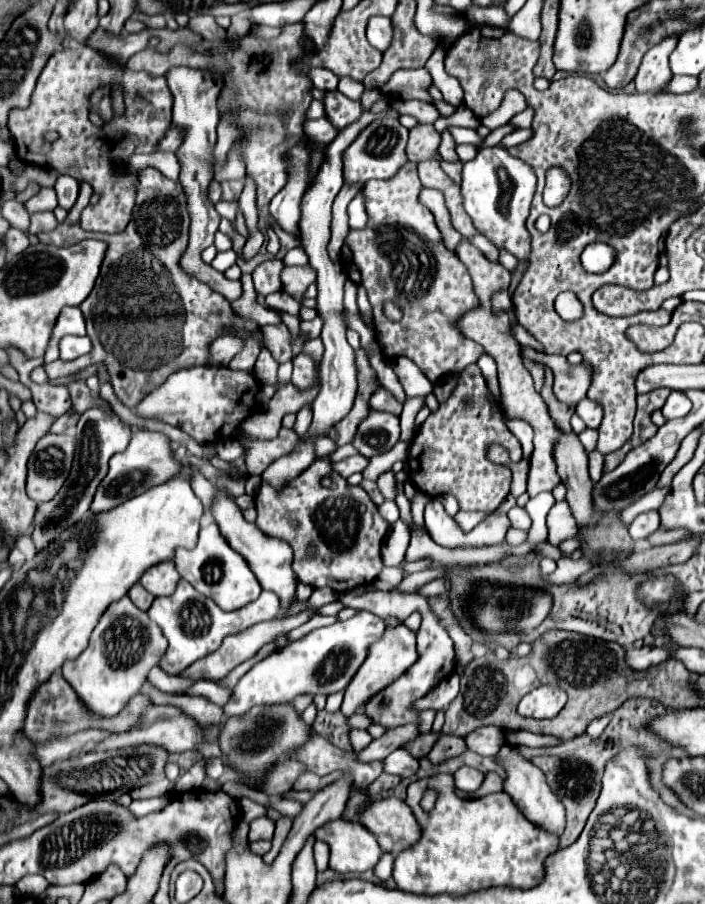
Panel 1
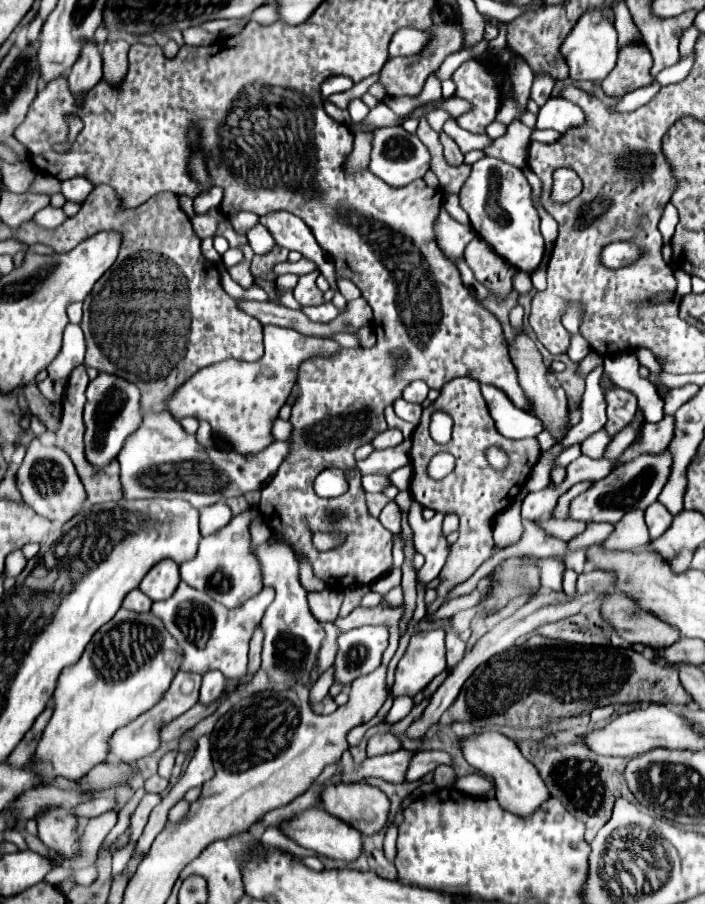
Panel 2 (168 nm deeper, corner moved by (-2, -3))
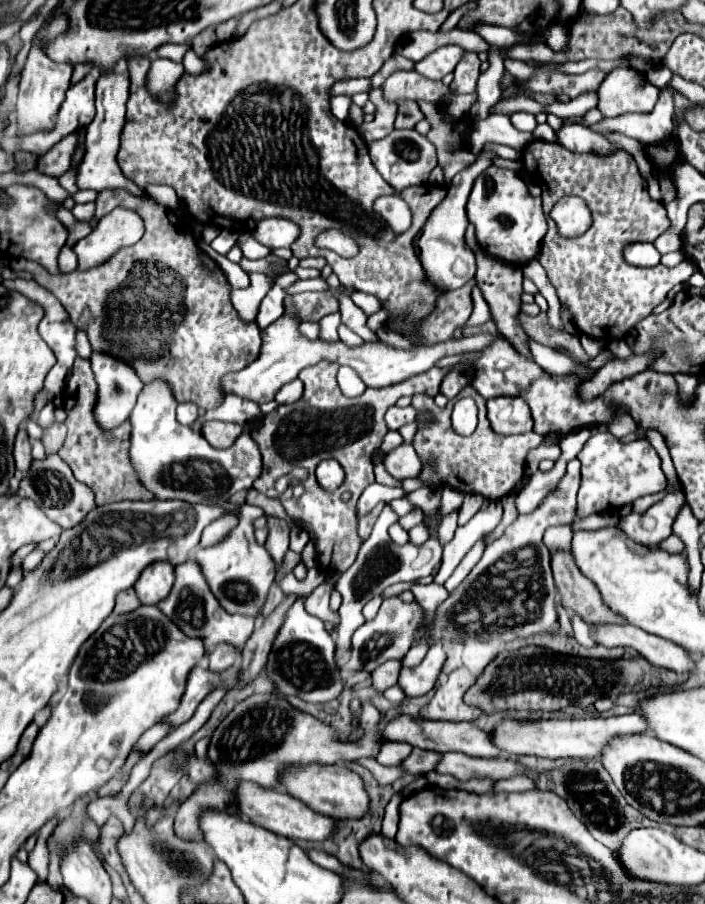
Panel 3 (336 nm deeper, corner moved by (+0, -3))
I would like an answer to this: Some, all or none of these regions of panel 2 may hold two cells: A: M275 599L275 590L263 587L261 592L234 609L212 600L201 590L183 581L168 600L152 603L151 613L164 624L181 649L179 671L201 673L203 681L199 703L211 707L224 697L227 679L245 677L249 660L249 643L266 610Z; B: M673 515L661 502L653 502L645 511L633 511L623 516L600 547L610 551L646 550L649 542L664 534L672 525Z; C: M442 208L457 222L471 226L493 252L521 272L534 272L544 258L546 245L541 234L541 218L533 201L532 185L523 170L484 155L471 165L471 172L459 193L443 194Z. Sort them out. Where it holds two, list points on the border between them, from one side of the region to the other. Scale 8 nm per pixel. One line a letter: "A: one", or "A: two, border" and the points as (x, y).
A: two, border (202, 674), (205, 671), (217, 669), (226, 679)
B: two, border (645, 511), (644, 522), (646, 532), (651, 540)
C: two, border (459, 193), (459, 205), (464, 210), (471, 225)

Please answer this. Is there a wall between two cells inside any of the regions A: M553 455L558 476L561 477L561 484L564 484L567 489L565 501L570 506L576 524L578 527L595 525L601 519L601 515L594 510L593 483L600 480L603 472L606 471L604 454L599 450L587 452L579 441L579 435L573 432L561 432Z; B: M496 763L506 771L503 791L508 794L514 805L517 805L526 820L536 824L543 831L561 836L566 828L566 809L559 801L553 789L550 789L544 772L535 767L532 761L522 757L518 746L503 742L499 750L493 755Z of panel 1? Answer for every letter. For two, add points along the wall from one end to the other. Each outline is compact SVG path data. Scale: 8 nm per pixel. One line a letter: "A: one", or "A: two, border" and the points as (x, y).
A: two, border (587, 452), (588, 475), (593, 482)
B: one

